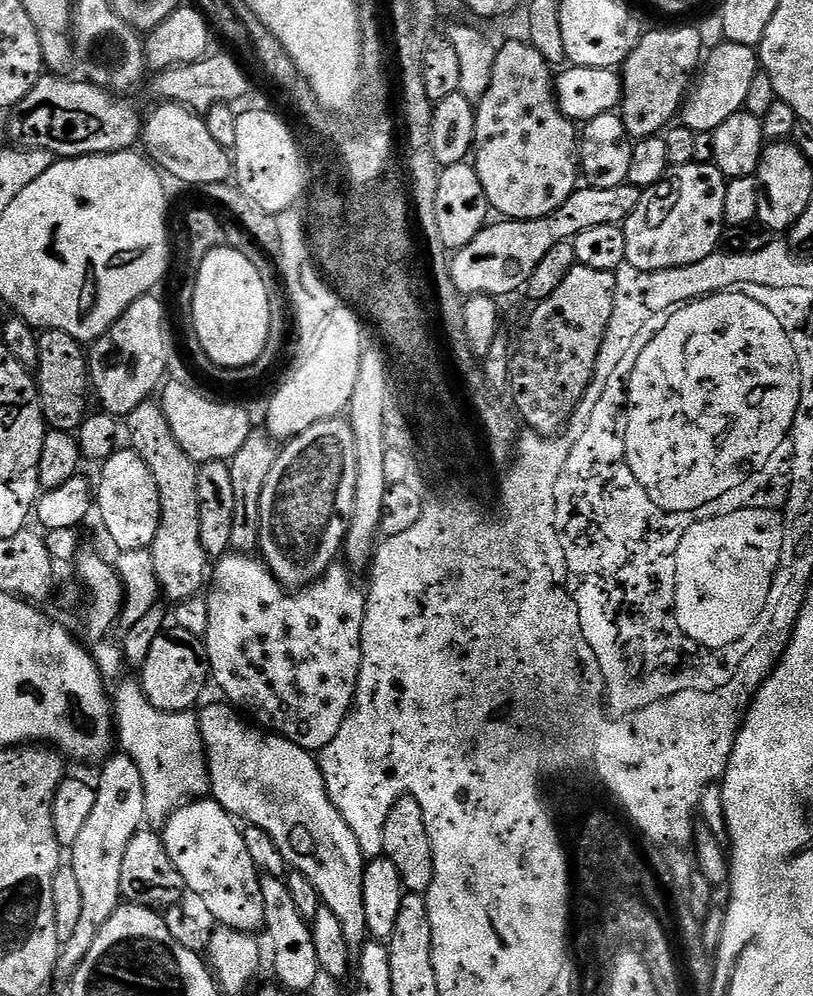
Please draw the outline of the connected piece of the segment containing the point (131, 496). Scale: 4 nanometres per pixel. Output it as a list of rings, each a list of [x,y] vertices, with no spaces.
[[[124,446],[113,452],[99,468],[100,485],[97,483],[94,488],[94,508],[97,513],[100,511],[100,520],[109,538],[120,552],[151,549],[160,525],[160,495],[150,466],[146,466],[131,447]]]

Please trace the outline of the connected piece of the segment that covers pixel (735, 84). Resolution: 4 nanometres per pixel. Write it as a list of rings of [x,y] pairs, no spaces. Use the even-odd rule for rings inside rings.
[[[720,42],[720,45],[713,51],[711,49],[703,59],[681,105],[680,120],[683,127],[697,134],[714,132],[722,122],[743,109],[747,91],[750,90],[754,74],[759,70],[759,55],[755,49],[742,46],[741,43]]]

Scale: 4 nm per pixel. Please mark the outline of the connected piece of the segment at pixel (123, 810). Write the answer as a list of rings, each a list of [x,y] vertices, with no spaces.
[[[115,754],[109,755],[103,761],[104,769],[100,772],[100,781],[95,781],[94,787],[96,790],[96,797],[94,798],[94,811],[90,813],[90,819],[87,820],[86,826],[82,826],[82,834],[78,834],[78,842],[74,842],[70,849],[70,866],[74,870],[74,875],[78,877],[78,887],[82,890],[82,918],[78,918],[78,926],[74,926],[74,934],[70,934],[70,938],[63,941],[60,949],[60,963],[58,965],[59,975],[64,975],[64,978],[71,977],[72,973],[76,971],[76,967],[82,962],[82,958],[90,950],[90,946],[94,944],[94,938],[98,934],[98,930],[110,918],[110,914],[114,914],[114,910],[120,907],[122,897],[120,894],[120,883],[122,882],[122,857],[126,854],[126,846],[130,846],[130,838],[136,832],[141,831],[142,825],[145,823],[144,819],[144,787],[142,786],[142,774],[138,774],[138,766],[134,766],[134,762],[126,755]]]

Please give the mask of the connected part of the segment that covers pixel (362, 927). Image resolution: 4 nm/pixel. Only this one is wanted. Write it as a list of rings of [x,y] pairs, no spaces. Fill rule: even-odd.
[[[224,702],[219,703],[205,703],[198,712],[198,723],[208,762],[211,799],[218,801],[234,818],[248,820],[244,822],[251,827],[266,830],[266,834],[274,838],[274,846],[278,846],[285,865],[304,875],[319,894],[321,905],[334,910],[334,918],[338,918],[338,923],[342,925],[342,934],[346,934],[349,952],[359,953],[369,939],[366,906],[362,902],[366,857],[358,846],[358,838],[354,838],[350,826],[346,826],[346,818],[342,818],[334,802],[330,802],[319,759],[284,736],[277,736],[253,726],[235,707]]]

